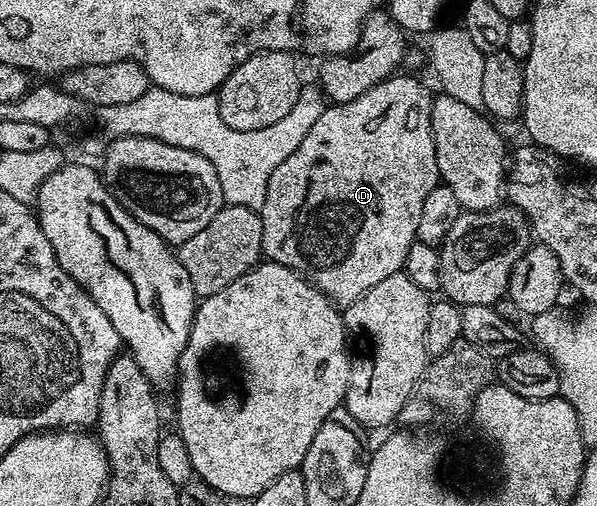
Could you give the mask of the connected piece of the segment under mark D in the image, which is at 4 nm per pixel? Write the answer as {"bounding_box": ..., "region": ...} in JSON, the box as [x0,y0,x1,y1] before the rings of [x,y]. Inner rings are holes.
{"bounding_box":[260,75,440,306],"region":[[[395,75],[386,81],[376,83],[364,95],[352,99],[343,105],[337,103],[327,104],[326,109],[316,119],[316,124],[310,128],[308,135],[304,135],[304,140],[276,171],[272,171],[272,179],[268,179],[268,187],[264,195],[264,203],[260,210],[262,214],[262,252],[269,260],[280,263],[299,275],[310,284],[316,286],[325,297],[339,306],[351,305],[364,291],[376,287],[383,279],[388,279],[388,275],[396,275],[403,272],[402,264],[404,259],[408,259],[408,247],[417,238],[416,223],[420,223],[420,207],[424,199],[428,199],[428,191],[432,191],[440,183],[438,175],[438,164],[436,163],[436,147],[432,139],[432,123],[430,122],[430,103],[432,93],[426,90],[426,85],[422,81],[417,81],[414,77],[402,77]]]}

